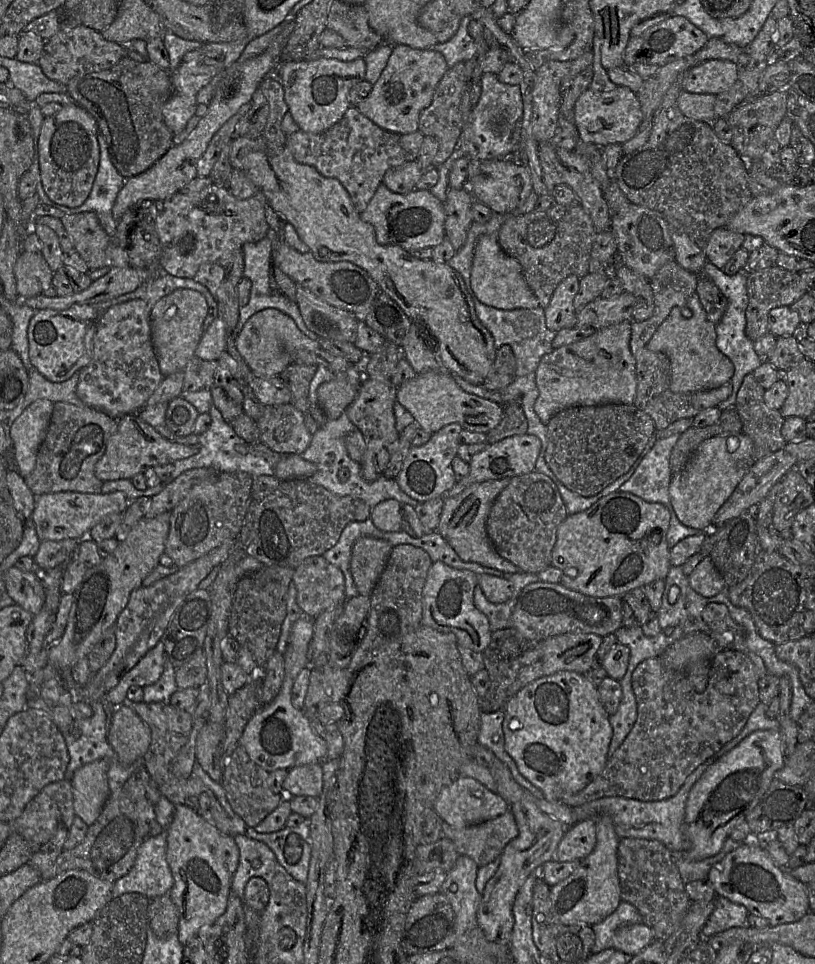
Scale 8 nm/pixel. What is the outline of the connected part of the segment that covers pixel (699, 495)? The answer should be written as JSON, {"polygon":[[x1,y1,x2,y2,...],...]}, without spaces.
{"polygon":[[743,432,722,433,703,441,669,484,671,504,679,521,687,527,708,531,718,510,755,462,754,443]]}

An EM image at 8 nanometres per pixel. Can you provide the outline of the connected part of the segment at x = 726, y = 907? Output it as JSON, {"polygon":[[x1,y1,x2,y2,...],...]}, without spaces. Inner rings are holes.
{"polygon":[[716,896,714,910,702,929,703,939,724,932,733,927,750,927,747,908,729,899]]}

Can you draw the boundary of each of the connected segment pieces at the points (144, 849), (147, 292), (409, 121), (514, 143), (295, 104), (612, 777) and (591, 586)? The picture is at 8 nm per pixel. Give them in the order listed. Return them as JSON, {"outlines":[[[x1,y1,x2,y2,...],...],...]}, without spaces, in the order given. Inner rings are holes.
{"outlines":[[[163,827,162,833,157,836,147,836,140,845,135,863,131,870,116,880,112,887,112,898,116,898,122,894,129,892,137,892,146,896,149,900,169,894,174,885,174,878,167,861,167,827]],[[160,270,159,276,151,277,151,279,139,285,134,291,92,306,96,309,98,318,111,306,134,299,144,300,147,304,148,311,151,311,153,306,161,298,177,289,185,288,200,292,206,300,207,296,211,296,209,290,204,285,194,281,193,278,176,277]],[[404,44,394,45,388,63,369,95,355,107,384,130,399,135,415,132,421,111,431,104,435,89,448,69,440,52,414,49]],[[490,72,482,75,481,83,480,98,462,130,453,153,444,163,437,167,439,180,430,189,430,192,443,203,449,189,449,172,457,159,464,157,468,161,469,158,476,158,481,161,506,158,516,160,523,121,523,100,520,86,502,83,497,75]],[[331,58,299,60,280,63,277,77,282,83,284,100,299,130,321,133,336,124,351,106,351,88,364,80,366,63,364,58,341,61]],[[734,649,720,650,713,656,708,684,701,693,694,689,684,673,667,669,659,657,645,659,637,665,632,674,637,718,631,731,608,759,603,770,582,790,562,799,561,802,570,807,577,807,611,796,641,801,660,801,675,796,698,766,743,730,750,715,761,702,759,680,751,659,744,652]],[[613,492,587,510,567,515,557,529,551,565,562,571,560,583,570,590,592,597,622,597,635,588,667,577,671,568,666,539,669,525,670,513,663,504,648,503,629,492]]]}

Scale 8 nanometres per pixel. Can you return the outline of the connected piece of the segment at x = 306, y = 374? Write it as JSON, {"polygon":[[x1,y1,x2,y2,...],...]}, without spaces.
{"polygon":[[291,364,278,376,291,391,290,403,302,413,310,413,319,427,328,420,318,404,309,402,309,386,316,373,314,365]]}

